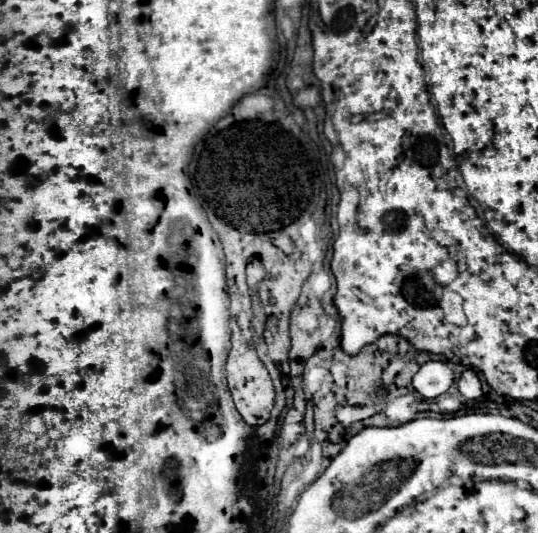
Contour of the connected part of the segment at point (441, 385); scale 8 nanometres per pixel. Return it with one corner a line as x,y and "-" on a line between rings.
431,360
431,362
423,364
419,368
419,372
413,376
413,388
425,400
433,400
433,398
437,398
449,390
449,386
453,384
453,378
455,376
445,362

